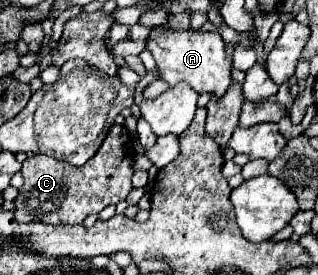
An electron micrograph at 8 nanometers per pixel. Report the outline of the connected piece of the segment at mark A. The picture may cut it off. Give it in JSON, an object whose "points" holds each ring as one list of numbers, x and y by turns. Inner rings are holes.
{"points":[[168,24,156,26,150,30,150,38,146,48,152,52,160,78,168,82,168,86,176,86,180,80,192,86,196,92,208,92,222,96,232,82,230,76,230,60,224,52,224,40,218,32,202,32,202,30,172,30]]}

